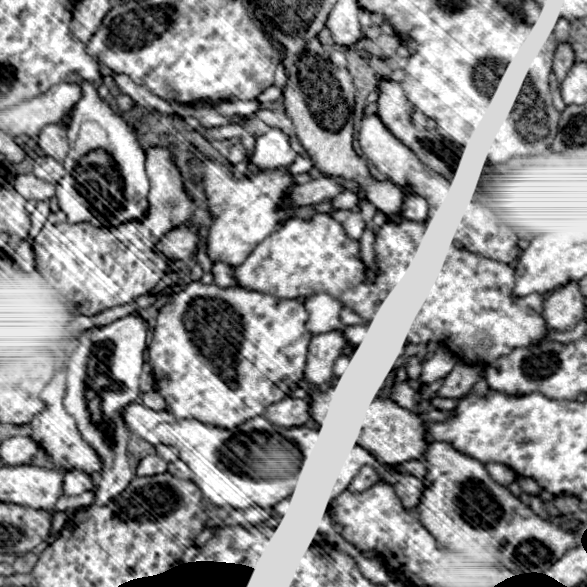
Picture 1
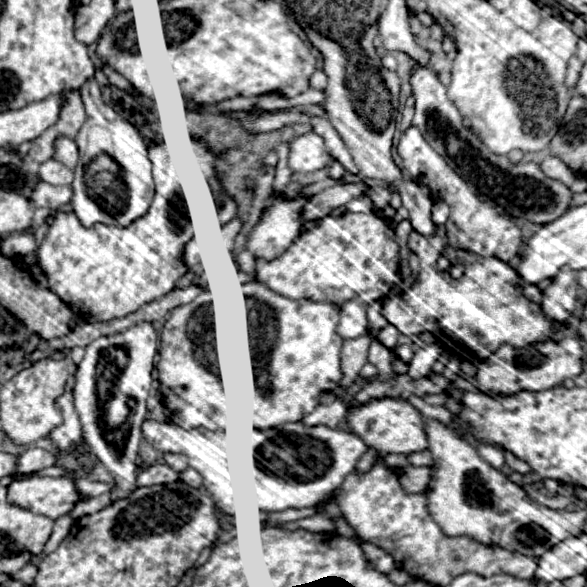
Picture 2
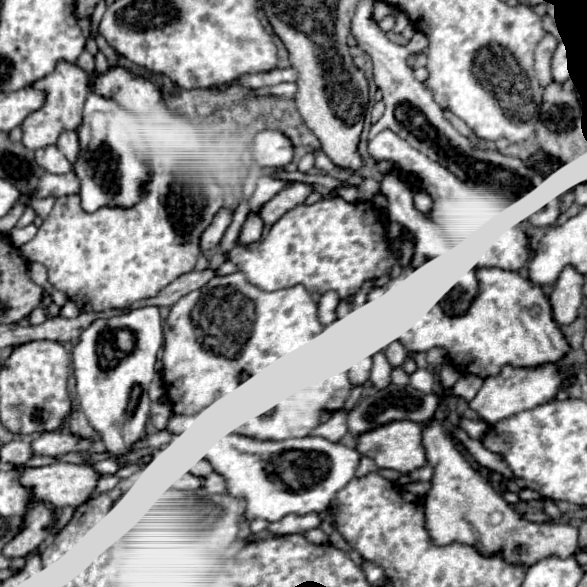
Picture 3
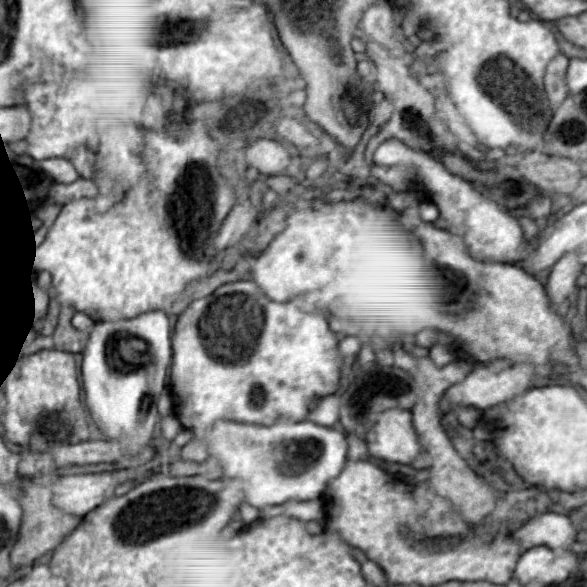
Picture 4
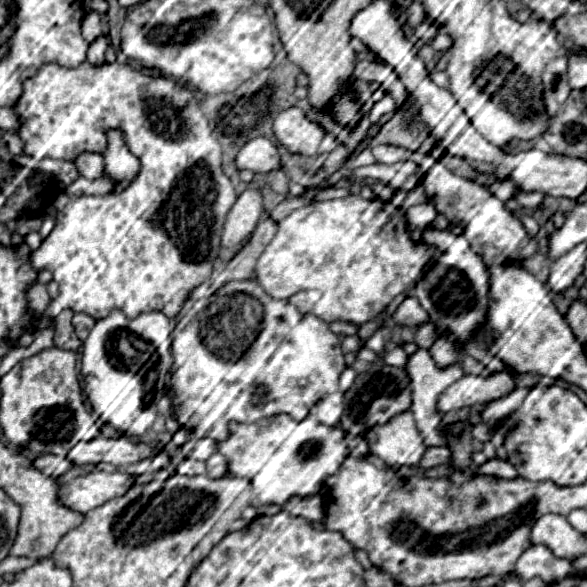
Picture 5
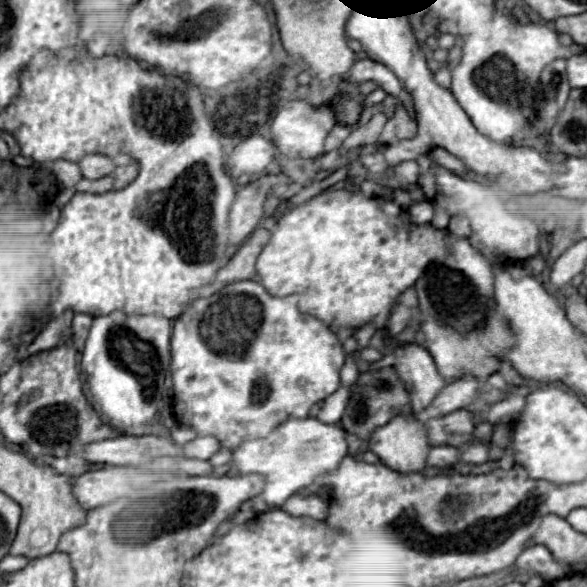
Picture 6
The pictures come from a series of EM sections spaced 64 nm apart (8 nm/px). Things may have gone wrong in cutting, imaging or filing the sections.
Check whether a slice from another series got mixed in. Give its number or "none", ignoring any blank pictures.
none

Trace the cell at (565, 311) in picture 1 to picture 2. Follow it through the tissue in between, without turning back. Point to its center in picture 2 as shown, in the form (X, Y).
(560, 297)

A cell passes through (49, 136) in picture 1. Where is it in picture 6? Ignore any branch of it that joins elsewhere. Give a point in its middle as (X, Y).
(96, 167)

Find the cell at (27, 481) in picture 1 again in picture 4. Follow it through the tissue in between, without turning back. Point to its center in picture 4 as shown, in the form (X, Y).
(75, 495)

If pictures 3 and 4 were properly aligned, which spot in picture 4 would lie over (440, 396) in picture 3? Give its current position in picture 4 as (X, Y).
(428, 381)

